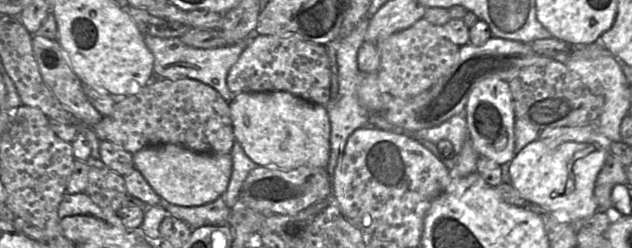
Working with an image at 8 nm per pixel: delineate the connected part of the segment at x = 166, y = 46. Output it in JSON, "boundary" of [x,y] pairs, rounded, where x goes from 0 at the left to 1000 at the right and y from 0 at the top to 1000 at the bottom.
{"boundary":[[[237,141],[226,145],[229,181],[244,226],[244,294],[252,315],[313,323],[339,355],[361,415],[373,383],[359,347],[359,302],[389,194],[392,157],[356,190],[313,198],[291,177],[283,149],[252,153]]]}

